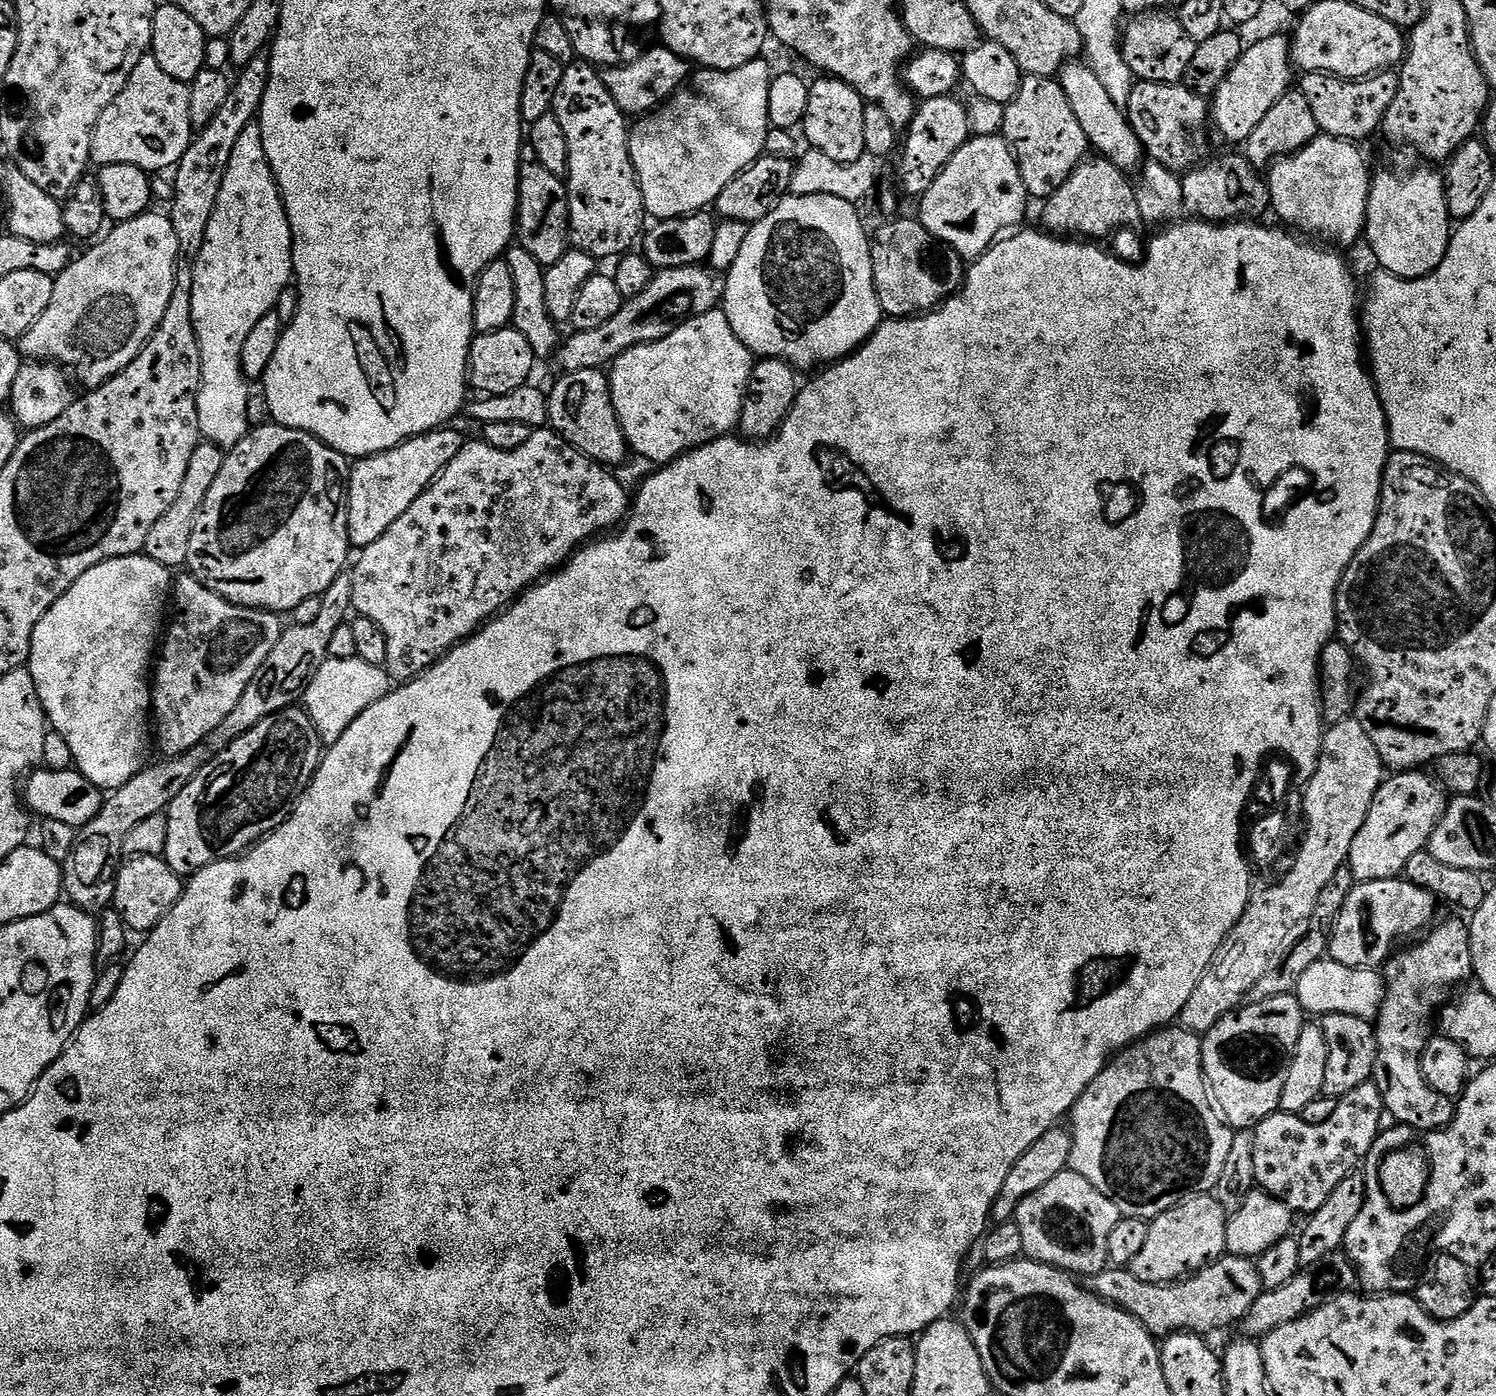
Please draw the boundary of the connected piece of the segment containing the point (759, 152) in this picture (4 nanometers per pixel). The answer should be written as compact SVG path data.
M764 58L751 60L738 70L697 73L666 106L637 119L628 133L644 211L649 217L656 216L652 218L657 221L688 216L715 205L728 183L766 152L764 143L770 131L768 91L774 76L768 73Z

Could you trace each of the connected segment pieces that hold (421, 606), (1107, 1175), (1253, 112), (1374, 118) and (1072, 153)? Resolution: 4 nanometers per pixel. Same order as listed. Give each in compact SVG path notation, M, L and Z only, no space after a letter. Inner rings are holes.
M551 430L533 431L530 442L518 446L518 450L513 452L498 450L483 442L465 443L462 451L454 458L454 462L450 462L450 466L446 466L443 474L417 498L414 506L410 506L410 510L406 510L406 514L402 514L402 518L398 518L398 522L394 522L394 526L390 526L390 530L386 530L386 534L382 534L382 538L378 538L378 542L363 548L357 555L360 557L357 560L355 557L354 567L350 572L354 586L353 609L359 615L370 618L370 622L378 622L378 626L382 626L382 634L386 634L384 668L389 677L396 682L407 682L424 675L429 668L439 664L440 659L447 652L452 651L457 644L461 644L468 637L475 636L489 620L503 612L509 604L523 596L529 588L557 571L561 566L567 565L577 549L587 545L593 538L623 525L630 512L630 492L628 496L627 490L608 472L611 471L605 465L582 454L577 448L567 444L558 433Z
M1165 1026L1155 1032L1151 1032L1135 1044L1130 1044L1121 1052L1109 1060L1108 1065L1086 1086L1086 1090L1078 1098L1078 1102L1072 1107L1070 1113L1070 1131L1072 1134L1072 1149L1068 1159L1068 1168L1073 1172L1082 1174L1094 1190L1106 1194L1118 1206L1121 1217L1133 1216L1139 1220L1152 1221L1158 1214L1170 1210L1178 1202L1182 1202L1188 1196L1202 1196L1211 1193L1218 1186L1218 1177L1222 1175L1222 1169L1230 1151L1230 1142L1234 1132L1222 1119L1219 1111L1214 1107L1214 1101L1210 1095L1210 1089L1204 1078L1204 1067L1202 1066L1201 1037L1191 1032L1188 1028L1179 1026Z
M1264 36L1261 40L1249 43L1238 58L1234 70L1218 86L1210 100L1210 120L1232 144L1243 145L1254 134L1254 126L1266 118L1266 110L1289 92L1294 84L1294 65L1290 40L1285 36Z
M1392 70L1377 72L1366 80L1339 80L1324 72L1305 72L1298 80L1298 90L1310 102L1321 133L1353 142L1364 142L1367 136L1381 131L1384 115L1390 110L1390 102L1394 102L1394 94L1398 94L1399 85L1399 75Z
M1024 76L1020 82L1018 94L1009 104L1004 105L1005 124L1002 131L1006 143L1012 147L1016 161L1020 164L1022 182L1026 186L1029 197L1033 201L1043 202L1053 196L1058 186L1070 178L1070 174L1090 152L1090 145L1086 133L1078 123L1074 110L1070 110L1070 98L1062 90L1059 79L1046 76Z

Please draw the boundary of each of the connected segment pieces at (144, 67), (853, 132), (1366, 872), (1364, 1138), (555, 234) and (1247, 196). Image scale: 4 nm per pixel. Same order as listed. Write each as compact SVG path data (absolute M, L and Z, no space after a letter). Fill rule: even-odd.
M150 54L143 56L134 66L134 74L126 82L122 94L102 110L102 118L98 118L96 129L92 135L92 158L97 165L105 164L129 164L138 166L142 171L149 174L157 174L163 168L168 170L175 169L180 163L182 154L194 139L194 125L190 118L190 94L188 93L189 85L178 82L158 66L158 58Z
M820 78L808 89L808 105L802 121L804 136L808 140L816 140L814 148L826 154L826 158L842 164L857 163L864 155L866 141L863 124L866 102L856 91L835 78Z
M1413 770L1389 775L1381 784L1378 794L1374 794L1374 802L1370 802L1370 814L1366 814L1366 822L1362 822L1362 830L1358 830L1358 835L1350 846L1346 866L1352 871L1353 881L1395 880L1403 873L1406 861L1413 854L1427 849L1434 826L1438 824L1440 815L1444 812L1446 793L1443 787L1426 773L1427 771L1424 770Z
M1375 1082L1339 1097L1334 1114L1326 1122L1311 1124L1299 1114L1281 1111L1267 1116L1252 1132L1256 1188L1281 1200L1293 1214L1317 1212L1338 1182L1363 1165L1370 1146L1382 1131L1380 1119L1385 1116L1382 1094L1378 1094Z
M531 146L525 147L520 162L520 197L516 211L516 235L519 247L526 250L545 270L554 266L570 250L570 198L567 183L550 174L542 162L536 160Z
M1247 155L1220 156L1217 160L1201 163L1182 176L1182 198L1185 209L1193 217L1209 222L1236 222L1241 218L1264 218L1269 215L1272 206L1272 195L1268 189L1268 181L1262 175L1261 169L1255 168L1248 161Z

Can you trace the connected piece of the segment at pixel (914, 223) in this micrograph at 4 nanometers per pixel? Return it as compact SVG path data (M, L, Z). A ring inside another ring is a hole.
M919 219L896 220L871 233L872 269L881 313L888 318L919 316L940 307L960 291L966 262L954 249L930 234Z

